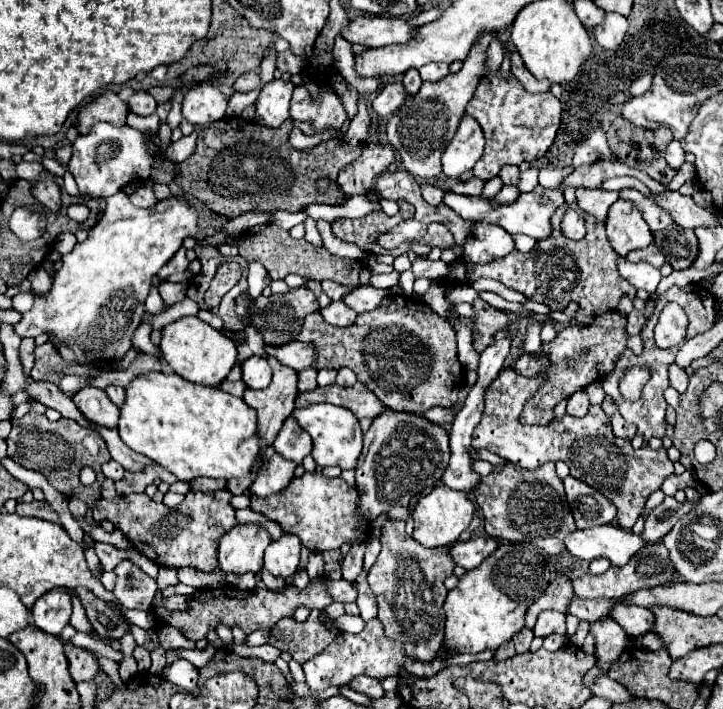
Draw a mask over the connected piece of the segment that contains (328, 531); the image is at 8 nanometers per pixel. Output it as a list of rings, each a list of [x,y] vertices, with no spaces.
[[[303,473],[301,477],[293,477],[291,485],[287,485],[287,489],[283,489],[283,493],[277,493],[275,497],[255,497],[251,493],[251,505],[249,507],[261,515],[265,515],[267,519],[279,523],[279,527],[283,529],[283,533],[291,533],[297,535],[303,543],[303,547],[307,547],[309,551],[327,551],[327,549],[339,549],[343,543],[353,543],[355,539],[355,511],[357,511],[357,491],[347,485],[341,477],[325,477],[321,473]]]

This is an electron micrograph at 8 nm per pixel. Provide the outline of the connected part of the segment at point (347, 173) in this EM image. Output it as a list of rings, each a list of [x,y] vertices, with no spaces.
[[[365,143],[363,153],[351,165],[339,171],[337,185],[345,195],[365,195],[373,179],[383,173],[395,161],[395,149],[391,145]]]

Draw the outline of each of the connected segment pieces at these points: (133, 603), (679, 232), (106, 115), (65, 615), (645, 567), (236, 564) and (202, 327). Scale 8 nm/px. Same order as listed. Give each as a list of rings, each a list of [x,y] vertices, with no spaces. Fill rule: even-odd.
[[[121,561],[115,567],[117,573],[117,585],[115,585],[115,597],[121,601],[127,609],[151,609],[151,601],[157,593],[155,579],[147,577],[137,565],[131,561]]]
[[[673,223],[663,231],[655,231],[653,235],[659,251],[673,269],[687,269],[699,255],[699,243],[691,229],[683,229]]]
[[[103,91],[95,101],[87,103],[85,107],[79,109],[77,113],[77,121],[75,127],[79,131],[79,135],[89,133],[87,129],[91,127],[91,123],[97,121],[107,121],[111,125],[125,125],[125,117],[127,117],[127,103],[123,103],[113,91]]]
[[[51,589],[31,607],[33,625],[49,635],[59,635],[71,617],[71,597],[67,589]]]
[[[651,543],[651,545],[643,547],[639,553],[635,553],[635,557],[631,557],[631,561],[623,567],[611,565],[601,575],[583,575],[583,577],[575,579],[573,591],[577,597],[583,597],[583,599],[599,599],[599,597],[621,599],[639,589],[653,589],[655,585],[665,585],[669,581],[675,581],[675,567],[669,559],[669,551],[663,543]]]
[[[235,525],[219,541],[219,567],[225,573],[259,573],[271,535],[261,525]]]
[[[181,317],[175,323],[163,327],[163,339],[159,349],[163,359],[173,367],[175,373],[179,373],[191,383],[205,387],[217,387],[237,363],[235,343],[211,325],[203,323],[199,317]]]

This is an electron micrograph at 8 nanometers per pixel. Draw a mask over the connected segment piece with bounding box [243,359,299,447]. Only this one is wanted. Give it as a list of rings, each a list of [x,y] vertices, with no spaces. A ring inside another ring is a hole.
[[[269,359],[273,369],[273,381],[267,389],[247,389],[243,401],[257,413],[257,433],[265,447],[271,447],[283,421],[295,409],[297,397],[297,371],[281,365],[277,359]]]

